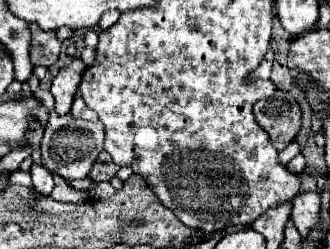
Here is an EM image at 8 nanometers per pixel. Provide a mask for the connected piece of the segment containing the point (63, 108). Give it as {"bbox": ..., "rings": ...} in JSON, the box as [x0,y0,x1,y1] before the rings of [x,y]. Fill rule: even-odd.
{"bbox":[50,58,86,114],"rings":[[[76,58],[68,66],[60,68],[60,72],[54,76],[50,92],[56,98],[56,112],[58,114],[68,114],[70,112],[78,82],[80,82],[80,78],[84,74],[84,68],[86,68],[84,62],[80,58]]]}

